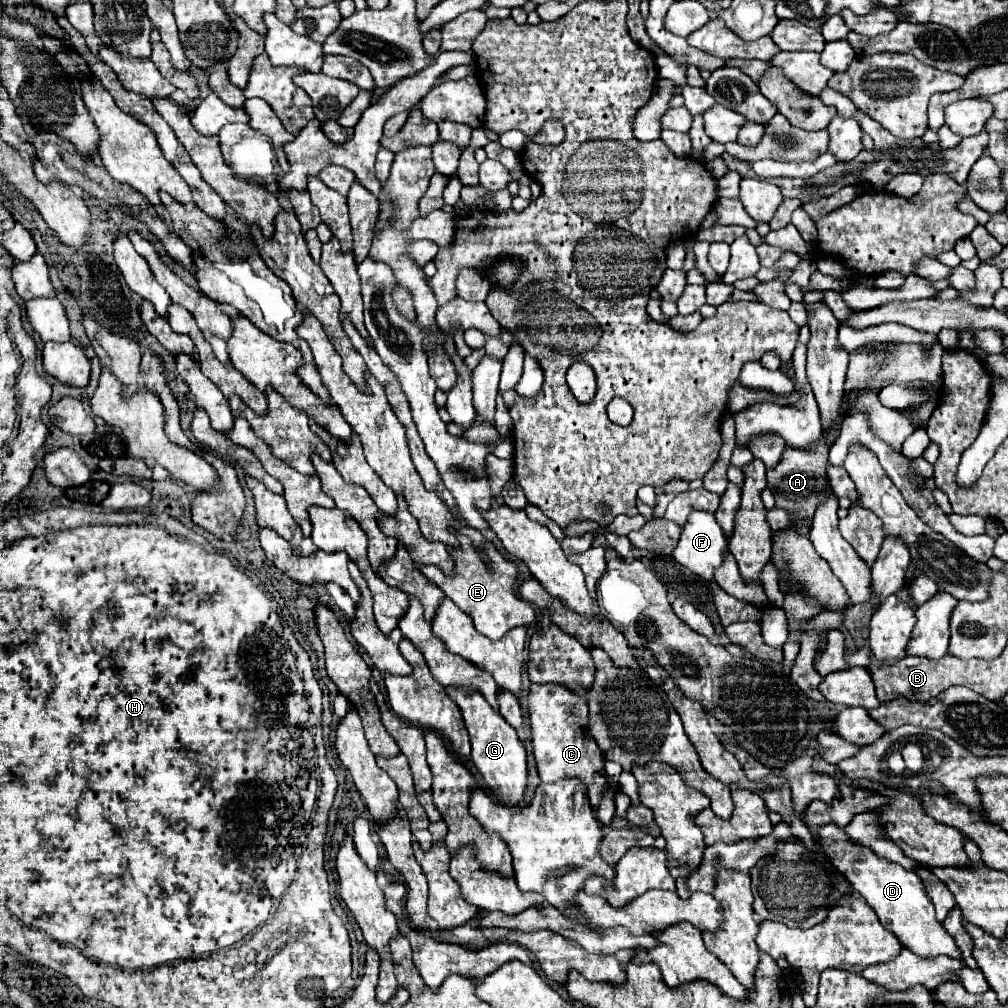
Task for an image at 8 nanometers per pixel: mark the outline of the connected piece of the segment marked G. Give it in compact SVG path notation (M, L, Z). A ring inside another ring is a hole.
M447 686L447 696L457 702L461 714L465 718L465 726L471 736L471 758L483 776L489 790L505 804L517 804L523 798L525 784L527 784L527 760L525 760L525 746L519 740L517 732L505 722L505 718L495 712L489 702L477 690L467 690L461 686Z

